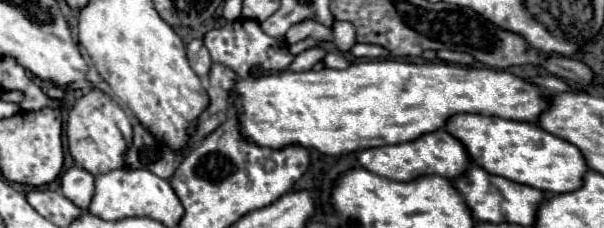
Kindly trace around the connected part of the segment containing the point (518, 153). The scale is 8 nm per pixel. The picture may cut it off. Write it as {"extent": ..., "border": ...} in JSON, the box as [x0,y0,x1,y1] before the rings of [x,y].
{"extent":[445,113,587,195],"border":[[[457,113],[447,119],[445,131],[459,139],[465,145],[471,161],[487,173],[535,187],[549,195],[579,189],[587,171],[585,159],[575,145],[543,131],[539,125],[529,121],[509,121],[501,117]]]}

